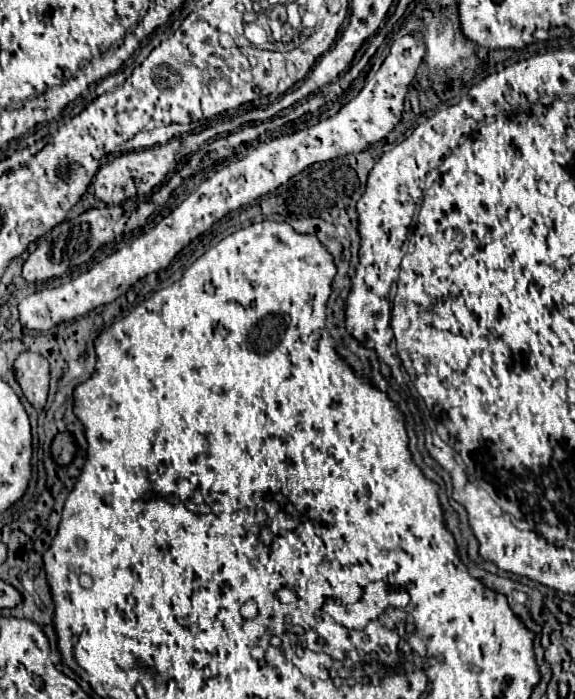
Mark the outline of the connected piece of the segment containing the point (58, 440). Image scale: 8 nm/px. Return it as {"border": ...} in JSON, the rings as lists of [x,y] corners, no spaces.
{"border":[[[63,432],[63,434],[57,434],[55,440],[53,440],[53,446],[51,446],[51,452],[53,452],[53,458],[59,466],[67,466],[73,462],[75,458],[75,452],[77,452],[77,446],[73,442],[73,436],[71,432]]]}

